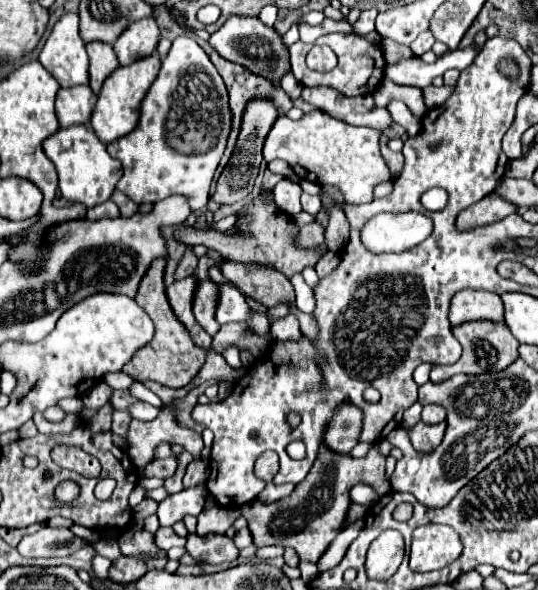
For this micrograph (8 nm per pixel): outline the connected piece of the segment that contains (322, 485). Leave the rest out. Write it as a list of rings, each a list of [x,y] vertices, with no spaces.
[[[323,445],[309,475],[297,485],[297,489],[289,497],[269,505],[253,501],[241,507],[243,517],[249,521],[253,543],[257,547],[265,545],[293,547],[299,553],[301,561],[317,563],[319,557],[331,545],[331,541],[337,537],[337,533],[345,527],[343,523],[353,503],[349,491],[357,483],[371,483],[377,487],[381,495],[391,491],[391,485],[385,479],[385,457],[381,455],[379,447],[371,445],[365,457],[353,459],[351,455],[337,455]]]

